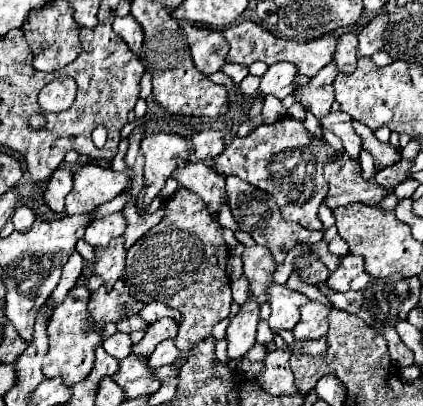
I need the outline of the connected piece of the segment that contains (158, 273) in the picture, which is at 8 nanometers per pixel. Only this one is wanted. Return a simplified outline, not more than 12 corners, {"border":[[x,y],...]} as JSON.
{"border":[[181,187],[127,251],[135,299],[185,319],[193,343],[229,315],[229,251],[199,195]]}

